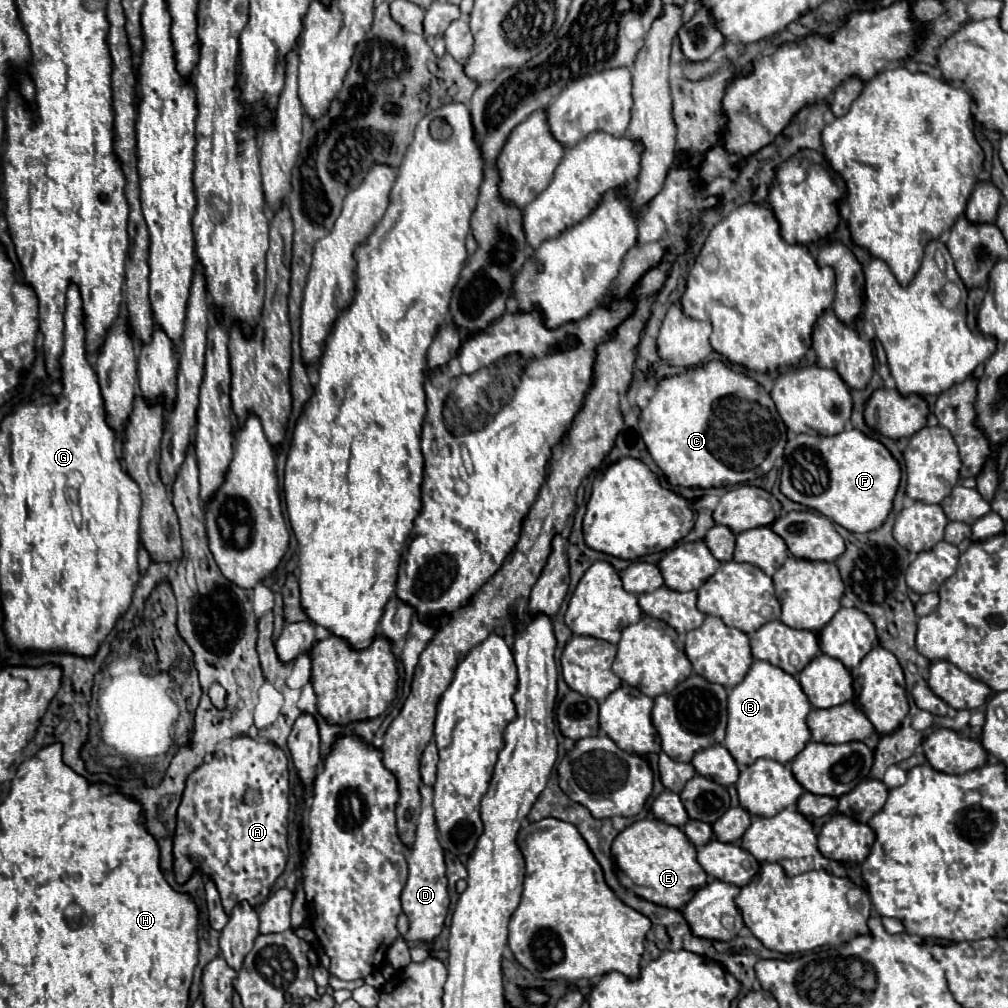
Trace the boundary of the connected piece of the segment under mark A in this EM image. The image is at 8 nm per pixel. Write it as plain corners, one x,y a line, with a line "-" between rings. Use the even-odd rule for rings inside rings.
236,737
222,745
186,781
174,837
176,881
184,883
192,875
194,867
200,867
216,883
228,915
240,901
250,901
250,905
260,907
268,899
274,881
288,861
288,795
288,759
278,745
270,741
256,741
252,737

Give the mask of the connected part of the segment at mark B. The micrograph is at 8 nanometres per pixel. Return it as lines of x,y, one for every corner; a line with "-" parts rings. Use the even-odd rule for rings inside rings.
754,661
746,679
730,689
724,747
738,765
752,765
760,757
790,763
810,741
810,727
806,725
810,709
812,705
794,675
768,661

